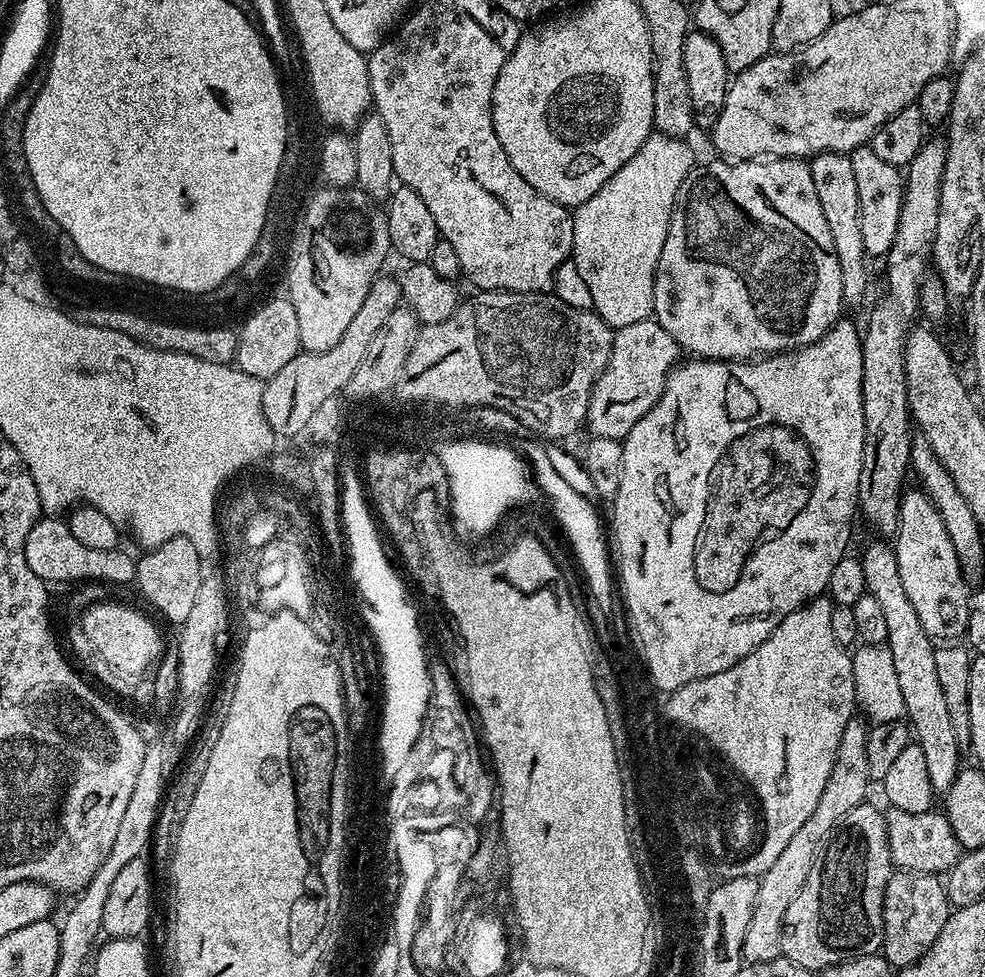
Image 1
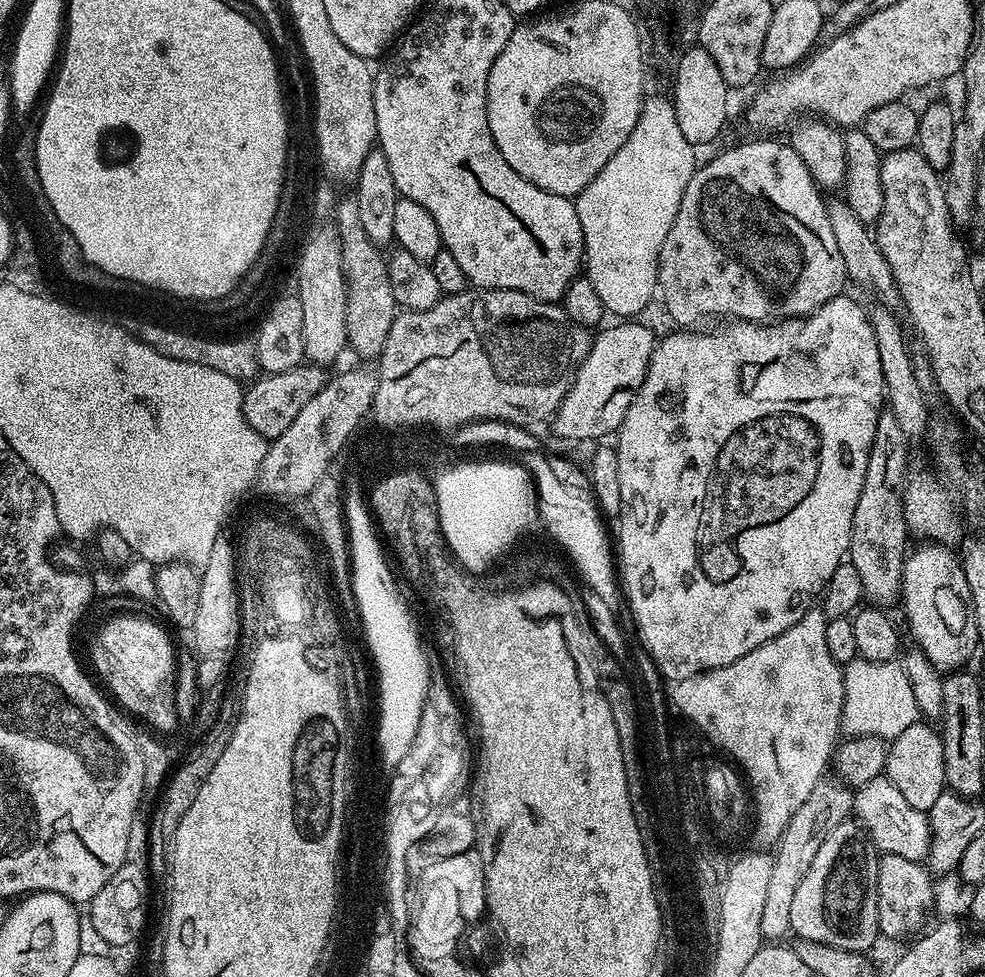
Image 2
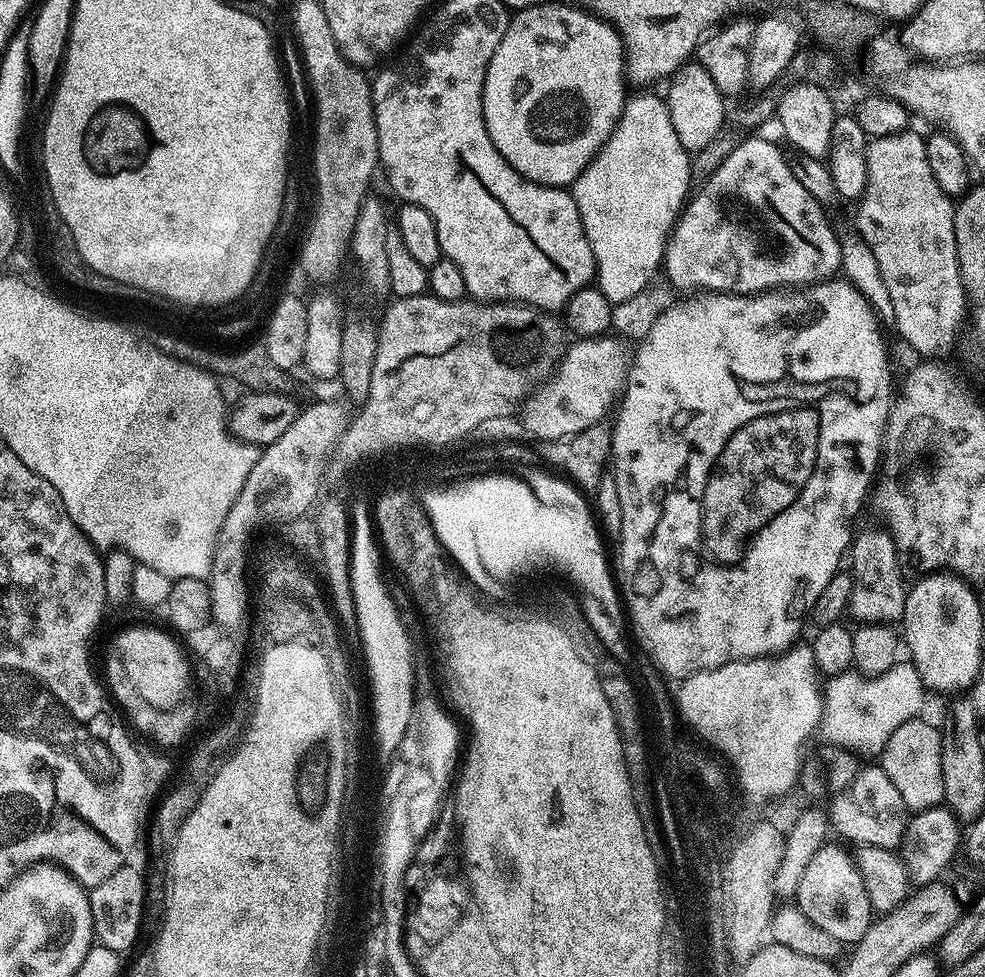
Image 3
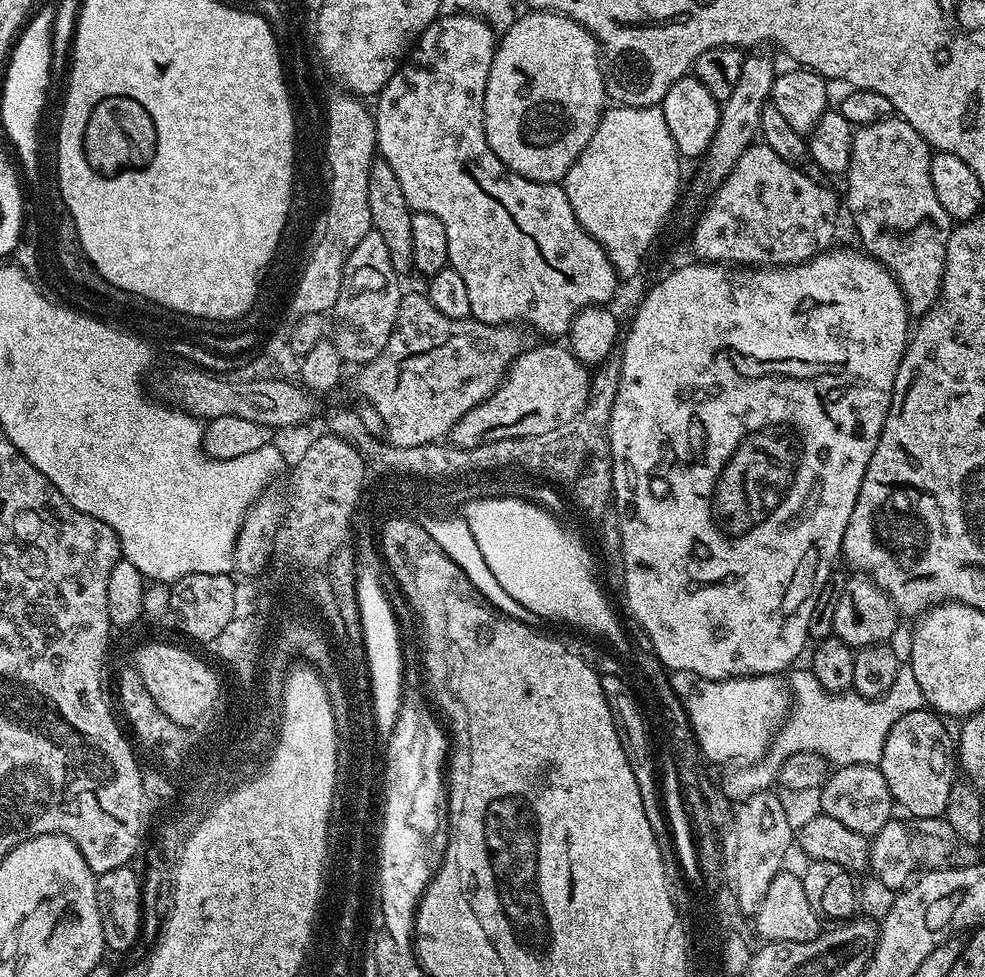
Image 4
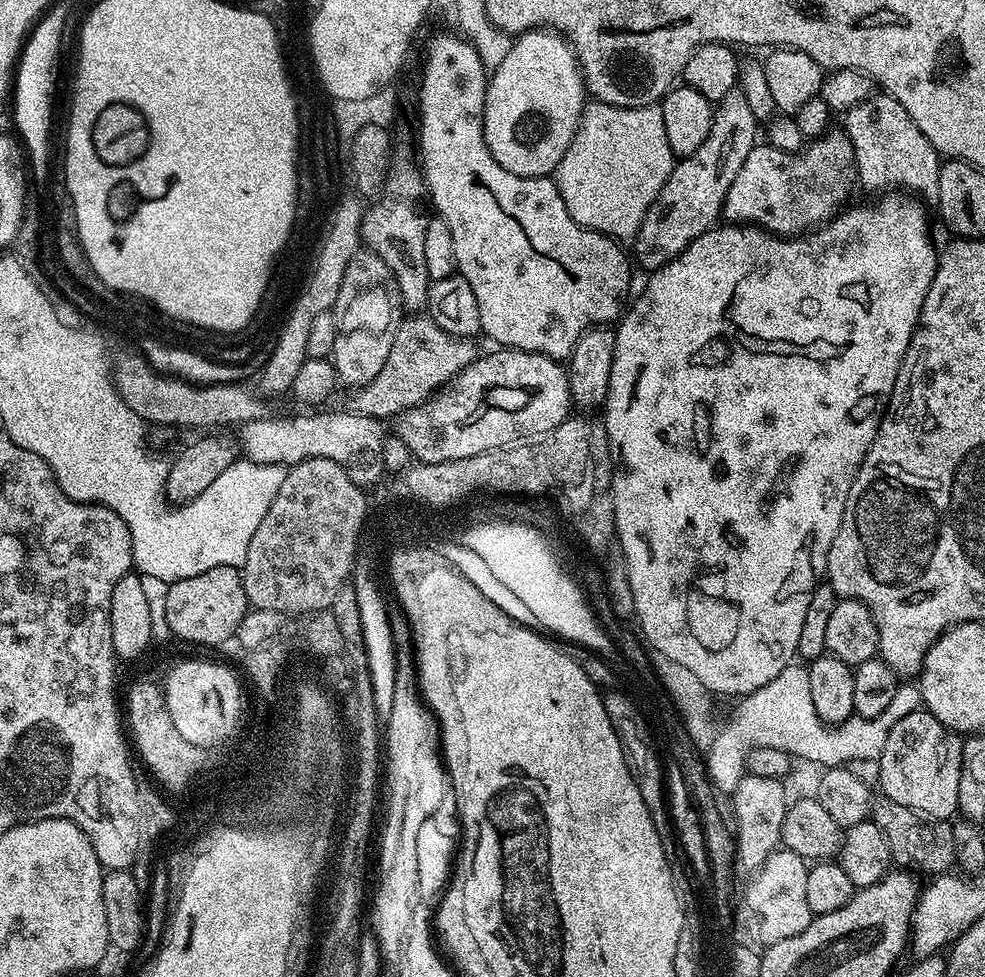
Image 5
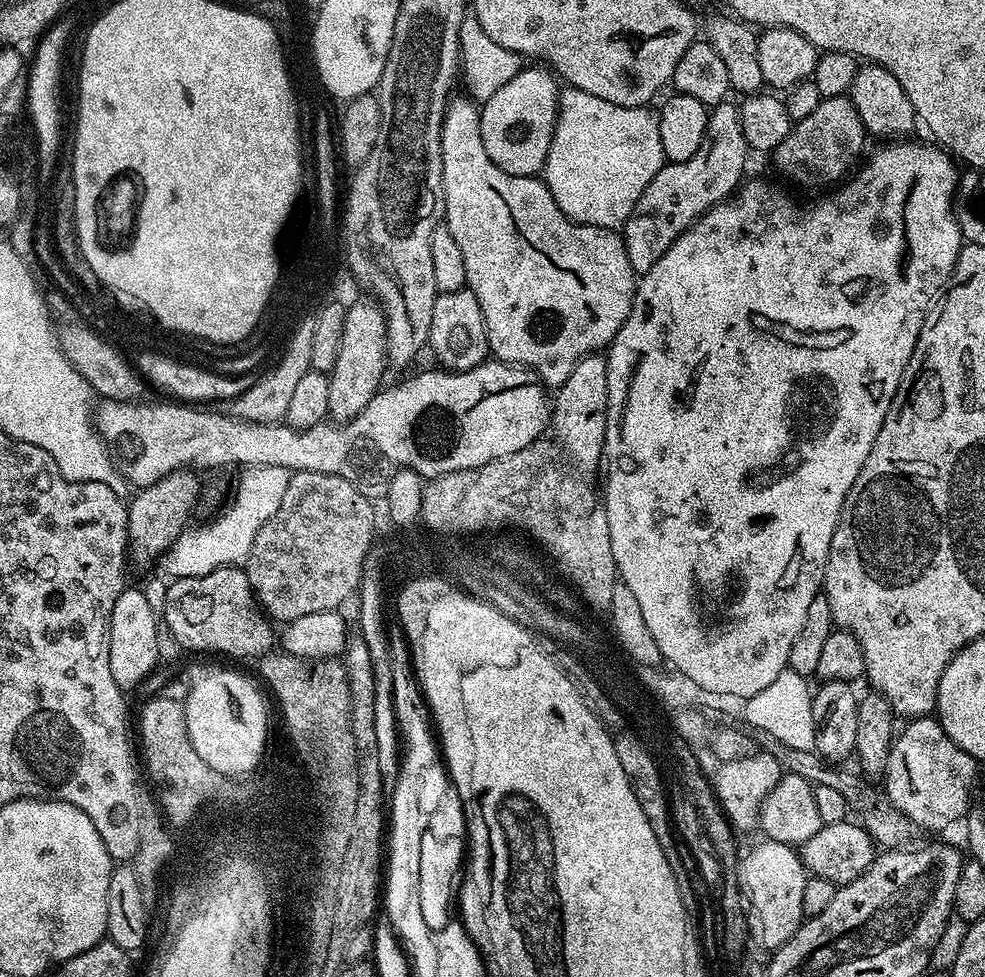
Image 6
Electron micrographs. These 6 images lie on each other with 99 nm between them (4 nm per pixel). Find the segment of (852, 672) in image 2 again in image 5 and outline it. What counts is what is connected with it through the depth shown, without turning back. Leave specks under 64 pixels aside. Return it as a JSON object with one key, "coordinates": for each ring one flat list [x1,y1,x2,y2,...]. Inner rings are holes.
{"coordinates":[[793,662,780,671,778,678,766,682,766,686,754,690,735,705,739,711,736,724,740,726,740,734,744,732,742,739,752,736,752,740,764,740,764,748,768,744,784,744,784,752,792,748,788,755,793,758,801,757,812,764,834,768,851,765,851,760,879,761,890,730,903,716,917,711,921,704,919,687,915,683,904,682,897,687,894,702,890,702,882,715,875,718,853,715,851,720,832,727,818,718,818,710,814,710,807,667]]}

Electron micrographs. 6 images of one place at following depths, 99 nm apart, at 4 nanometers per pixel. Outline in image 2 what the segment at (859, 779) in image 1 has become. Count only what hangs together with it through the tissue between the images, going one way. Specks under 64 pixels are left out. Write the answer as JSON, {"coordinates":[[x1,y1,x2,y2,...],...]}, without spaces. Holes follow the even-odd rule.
{"coordinates":[[821,778,818,786,810,790,810,798,798,806,794,818,780,835,772,856,772,869,770,870,770,883,766,889,766,903,762,906,762,926,760,935,765,941,780,942,784,935,790,932,790,906,794,903,794,890,798,890,798,882,810,870,810,862,814,862,814,854,818,854,818,846,843,820,853,815,852,801,853,789,849,788,839,778]]}

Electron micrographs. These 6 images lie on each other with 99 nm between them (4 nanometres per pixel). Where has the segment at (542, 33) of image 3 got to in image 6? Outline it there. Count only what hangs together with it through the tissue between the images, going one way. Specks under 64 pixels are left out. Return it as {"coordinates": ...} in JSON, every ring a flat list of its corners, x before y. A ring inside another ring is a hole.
{"coordinates":[[525,66,498,90,498,94,483,101,480,108,482,146,486,146,490,162,506,170,506,174,536,176,543,173,560,109,561,89,556,88,556,84,557,77,547,67]]}

